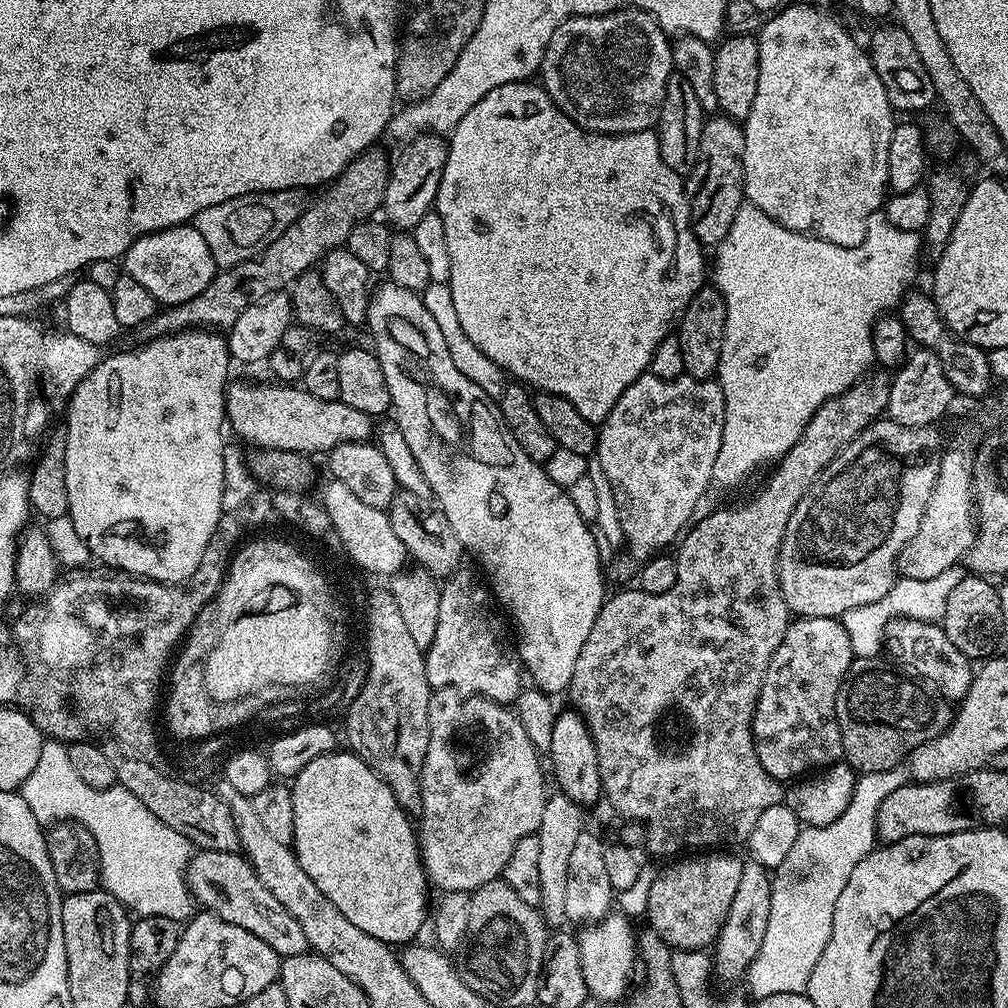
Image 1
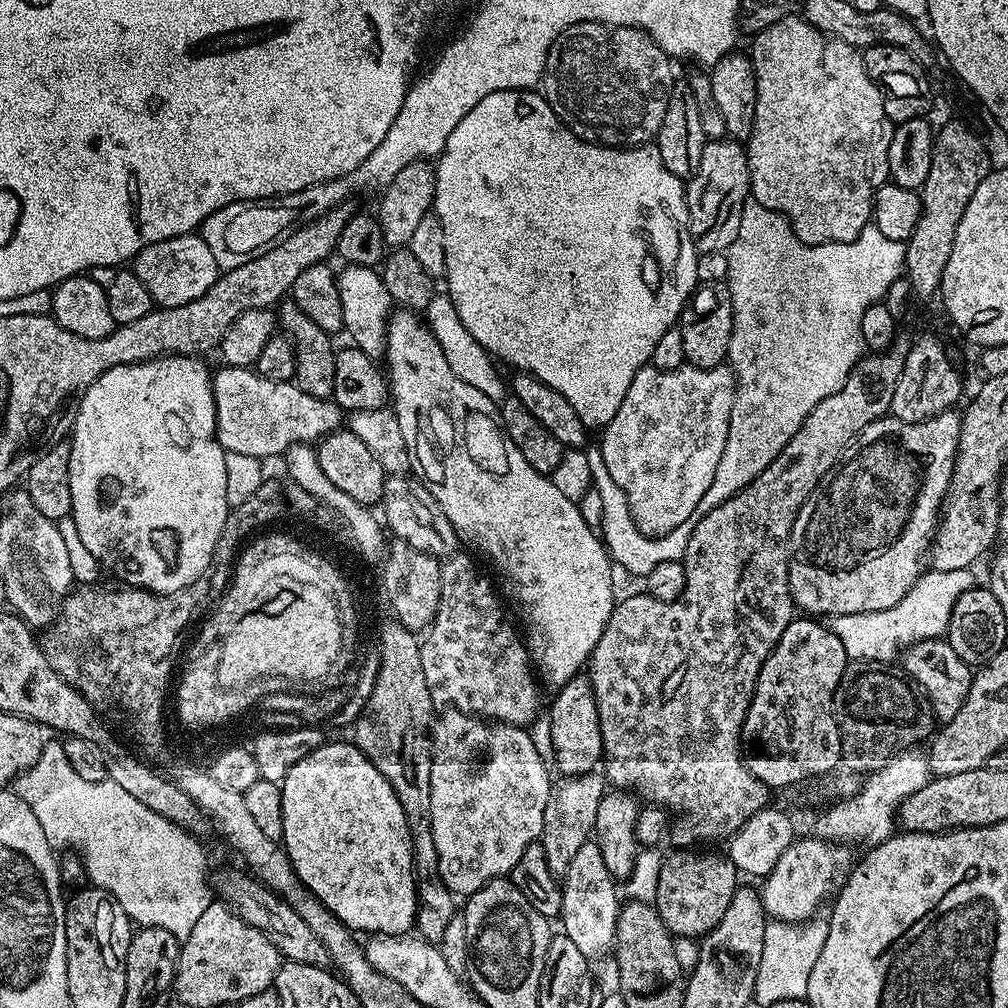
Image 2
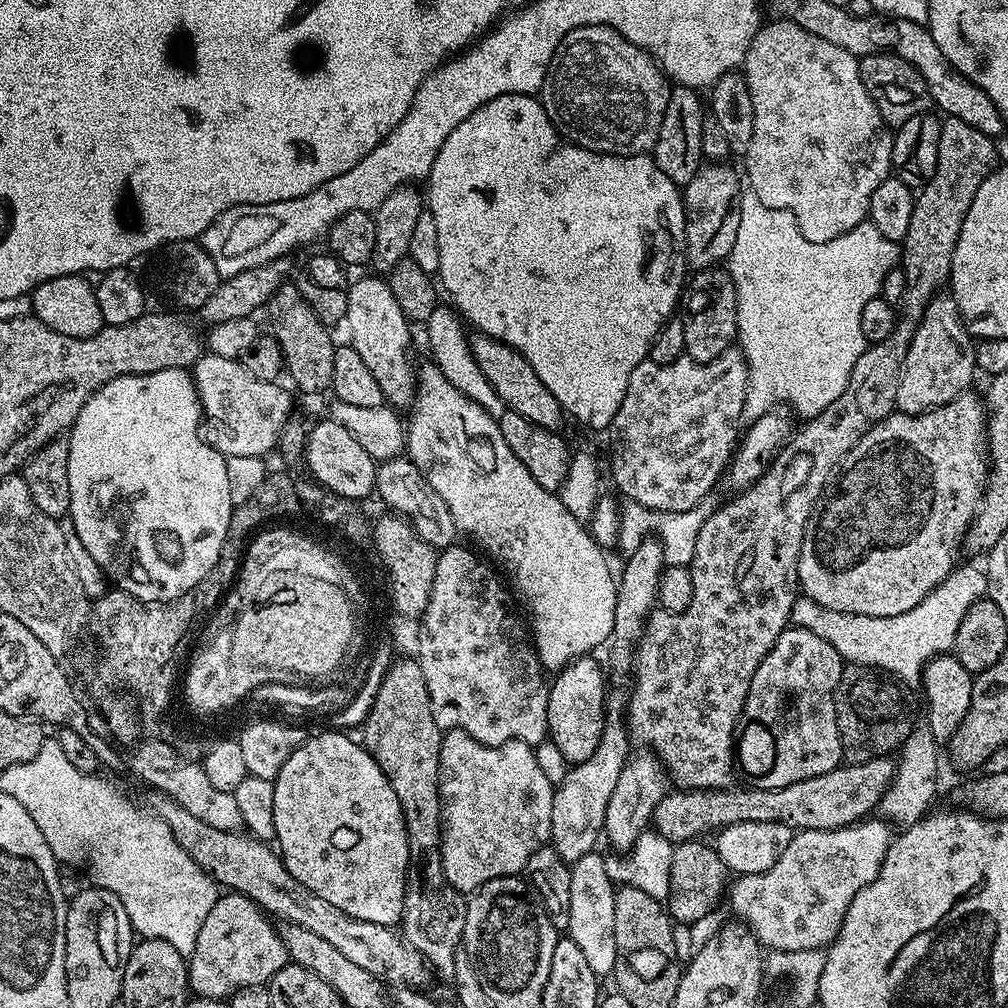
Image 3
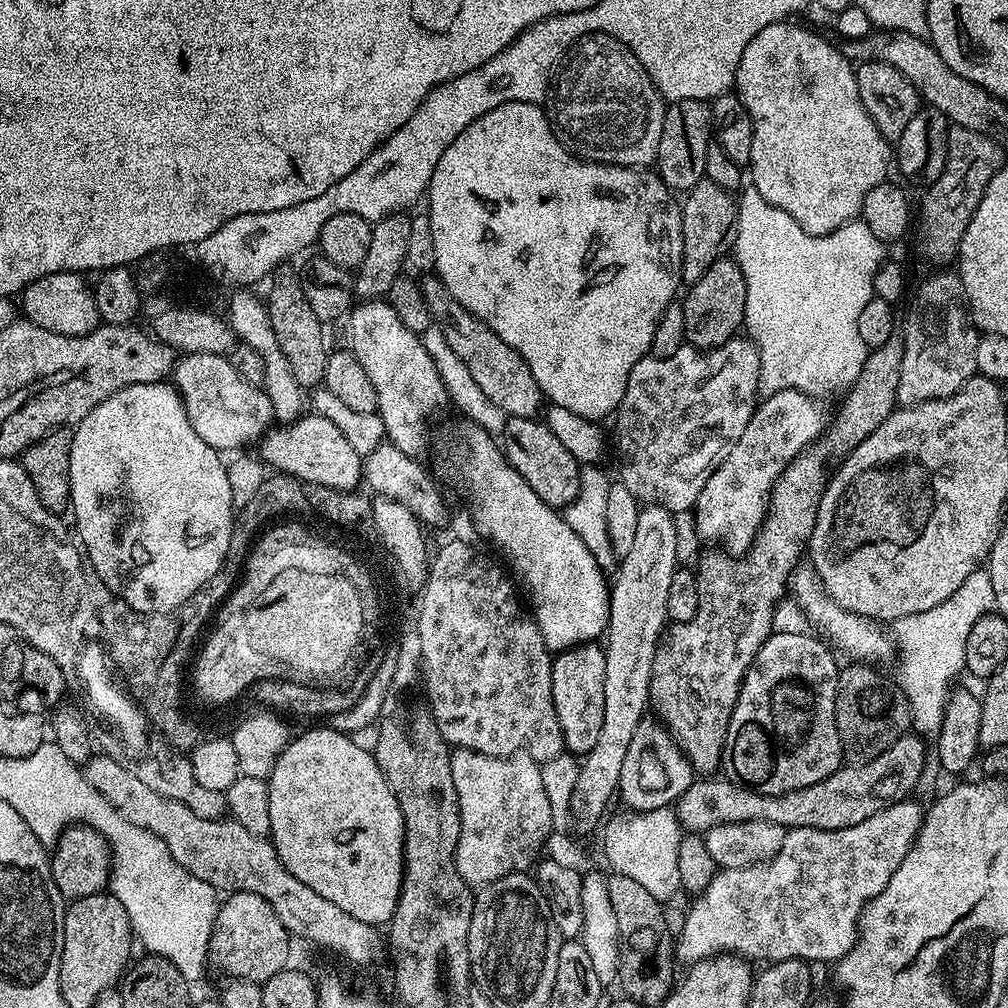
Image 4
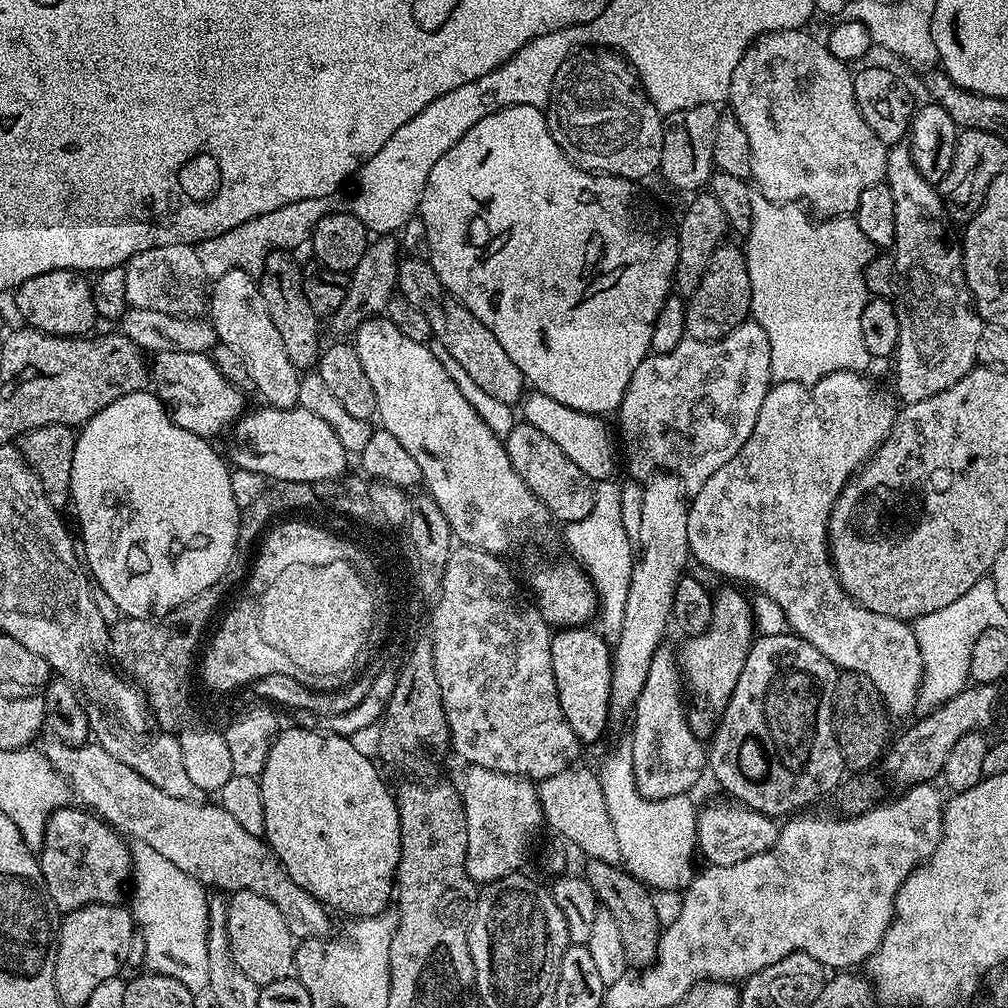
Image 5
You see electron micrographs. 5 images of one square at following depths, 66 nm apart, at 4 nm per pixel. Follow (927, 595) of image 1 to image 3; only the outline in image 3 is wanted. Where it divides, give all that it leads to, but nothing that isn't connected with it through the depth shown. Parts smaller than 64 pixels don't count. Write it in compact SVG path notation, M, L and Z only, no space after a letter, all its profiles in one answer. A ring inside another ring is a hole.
M968 564L965 568L954 568L929 596L922 598L914 610L906 610L906 614L890 618L849 616L846 612L826 610L826 606L818 606L809 596L800 594L792 604L790 624L794 628L810 630L810 634L818 634L818 638L826 638L848 664L878 668L909 686L916 686L921 683L922 669L929 660L955 649L958 626L966 610L970 610L974 602L985 599L987 591L985 569Z

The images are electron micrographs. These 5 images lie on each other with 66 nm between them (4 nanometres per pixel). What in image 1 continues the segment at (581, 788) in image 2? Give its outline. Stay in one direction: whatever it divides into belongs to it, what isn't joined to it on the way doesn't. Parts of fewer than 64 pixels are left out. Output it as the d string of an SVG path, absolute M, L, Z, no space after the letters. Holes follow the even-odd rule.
M556 790L545 799L542 810L542 822L537 826L535 835L538 838L538 882L542 885L542 898L539 911L542 913L545 925L560 926L568 920L566 914L566 872L569 865L570 853L573 851L574 842L580 832L585 831L585 809L575 804L570 797Z

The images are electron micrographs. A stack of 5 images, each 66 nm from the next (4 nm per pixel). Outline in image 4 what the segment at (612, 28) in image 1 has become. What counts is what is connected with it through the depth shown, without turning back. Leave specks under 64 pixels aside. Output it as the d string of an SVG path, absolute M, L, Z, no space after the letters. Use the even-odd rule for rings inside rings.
M589 32L581 36L553 71L546 97L548 121L557 138L568 151L596 164L617 164L637 170L655 165L658 154L658 138L662 138L662 122L666 101L656 89L650 74L638 62L638 58L622 42L605 32Z

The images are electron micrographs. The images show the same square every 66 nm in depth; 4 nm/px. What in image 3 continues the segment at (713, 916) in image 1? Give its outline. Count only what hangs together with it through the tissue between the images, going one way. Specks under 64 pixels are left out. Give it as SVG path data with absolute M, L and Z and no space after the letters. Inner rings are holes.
M700 838L677 843L670 858L670 890L666 901L668 915L675 923L695 925L695 920L704 920L716 908L720 899L725 899L730 884L727 866L718 858L711 843L703 844Z

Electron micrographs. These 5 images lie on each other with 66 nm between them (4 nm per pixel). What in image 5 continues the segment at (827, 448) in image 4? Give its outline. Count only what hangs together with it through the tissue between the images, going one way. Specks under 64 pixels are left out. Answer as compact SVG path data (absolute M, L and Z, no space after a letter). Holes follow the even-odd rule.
M728 587L730 588L725 592L715 593L712 601L712 625L702 634L687 637L683 641L685 644L678 648L680 674L690 697L688 725L699 738L711 737L716 731L718 717L726 710L754 639L753 605L742 593L732 589L735 587Z

